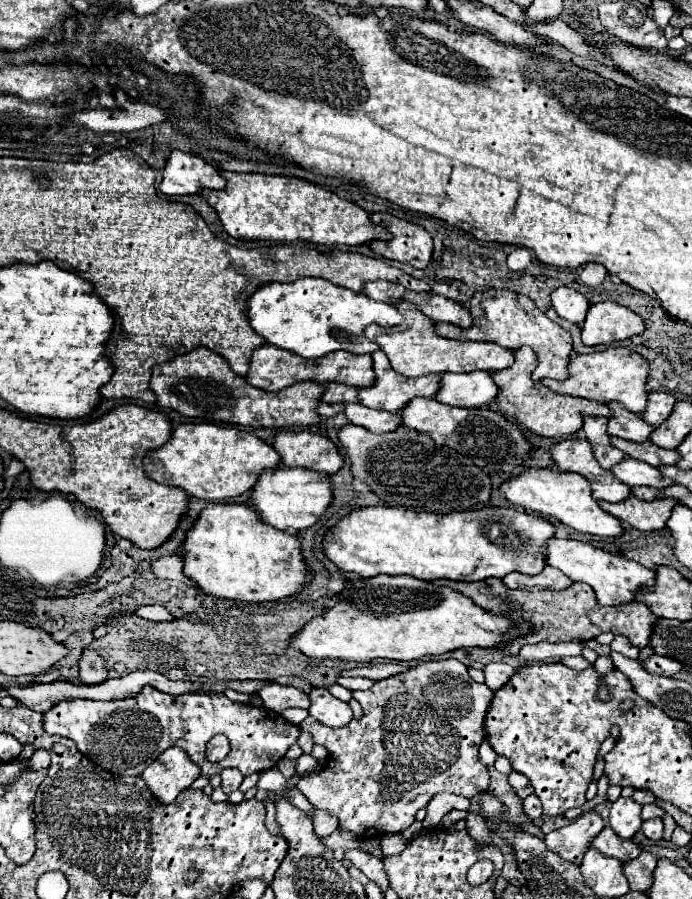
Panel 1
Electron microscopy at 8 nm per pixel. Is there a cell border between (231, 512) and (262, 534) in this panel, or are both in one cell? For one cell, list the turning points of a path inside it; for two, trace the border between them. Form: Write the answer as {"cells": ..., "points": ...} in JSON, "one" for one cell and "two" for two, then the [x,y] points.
{"cells":"one","points":[[249,522]]}

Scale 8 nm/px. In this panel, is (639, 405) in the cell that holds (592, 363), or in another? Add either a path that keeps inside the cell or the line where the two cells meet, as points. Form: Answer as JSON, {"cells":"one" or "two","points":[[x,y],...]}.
{"cells":"one","points":[[618,376]]}

